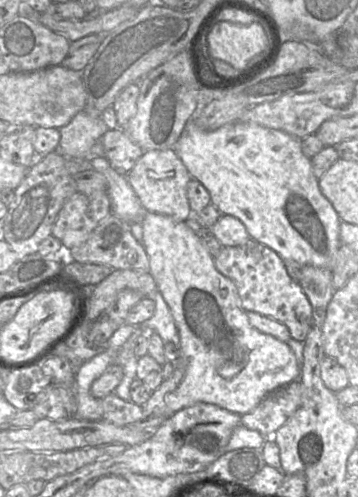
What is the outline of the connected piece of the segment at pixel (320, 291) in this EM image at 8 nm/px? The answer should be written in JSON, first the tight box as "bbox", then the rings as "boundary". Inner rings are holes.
{"bbox":[299,265,336,328],"boundary":[[[310,265],[302,266],[299,284],[311,303],[314,325],[322,328],[328,304],[336,291],[333,287],[331,269]]]}

